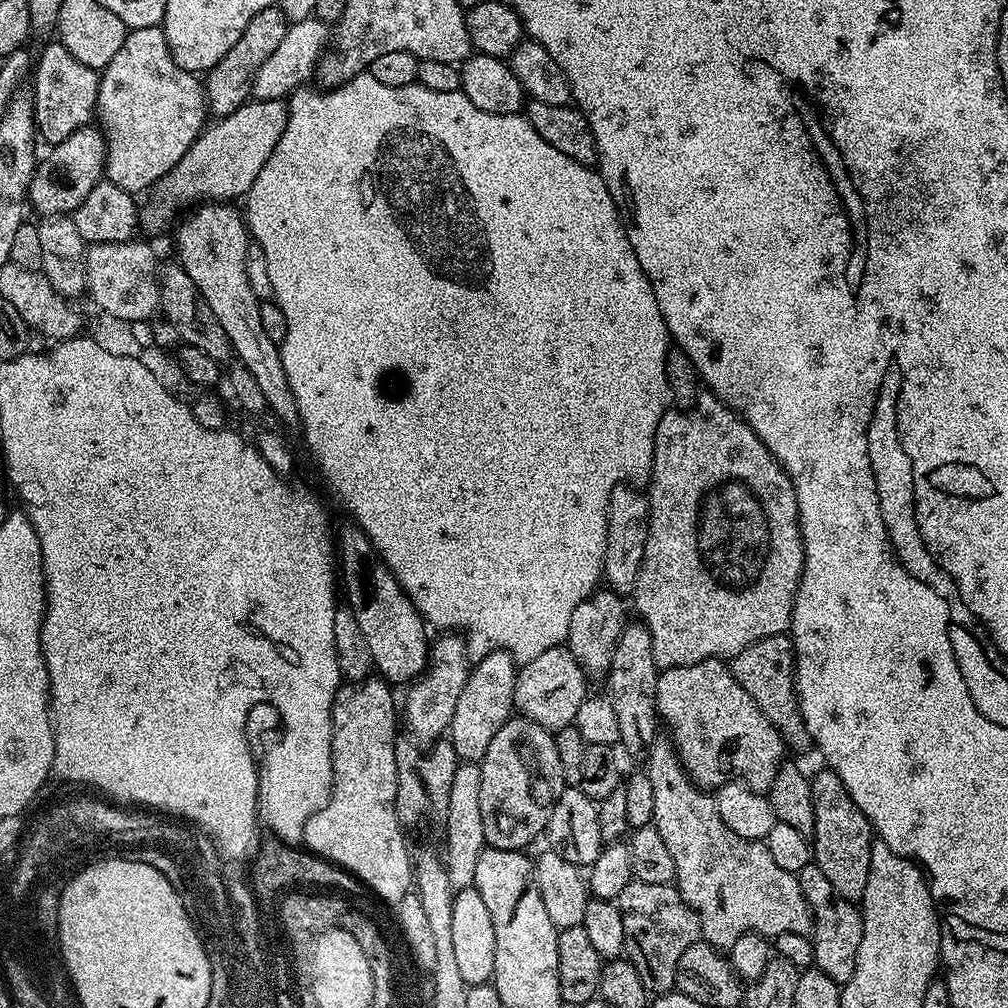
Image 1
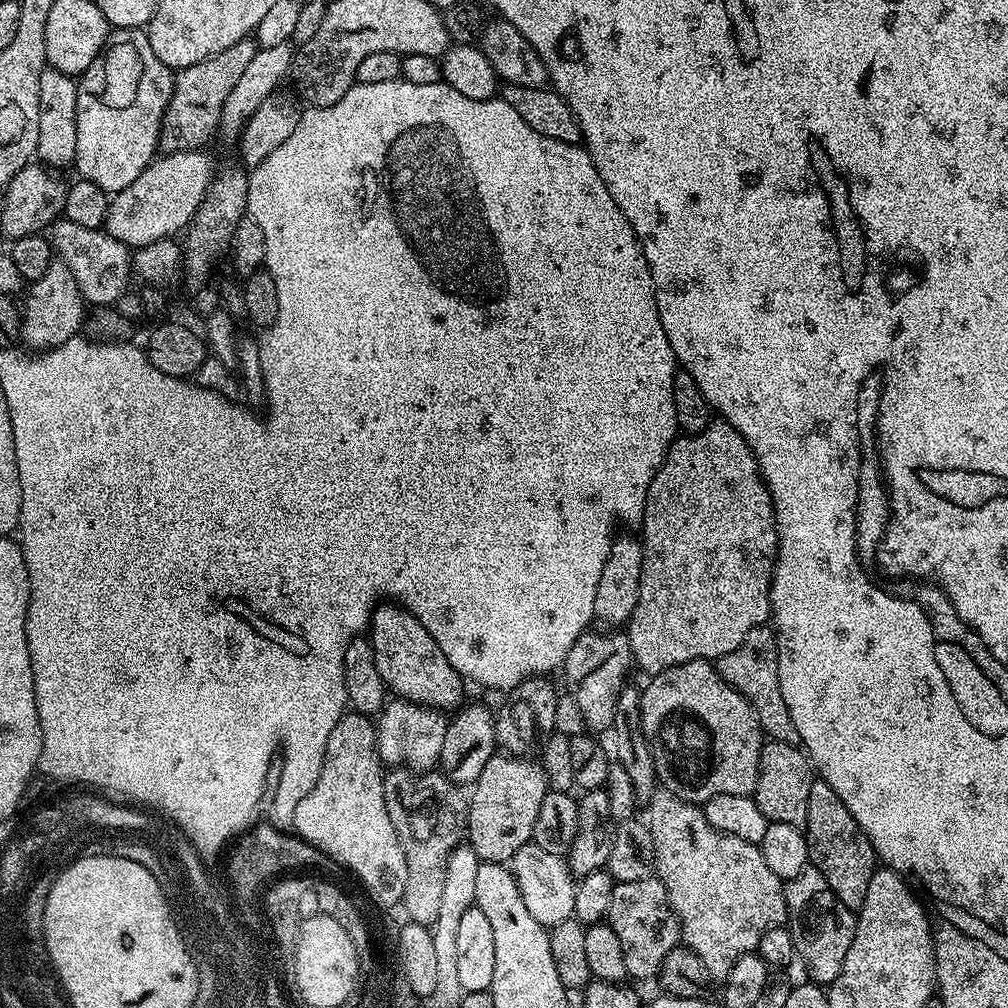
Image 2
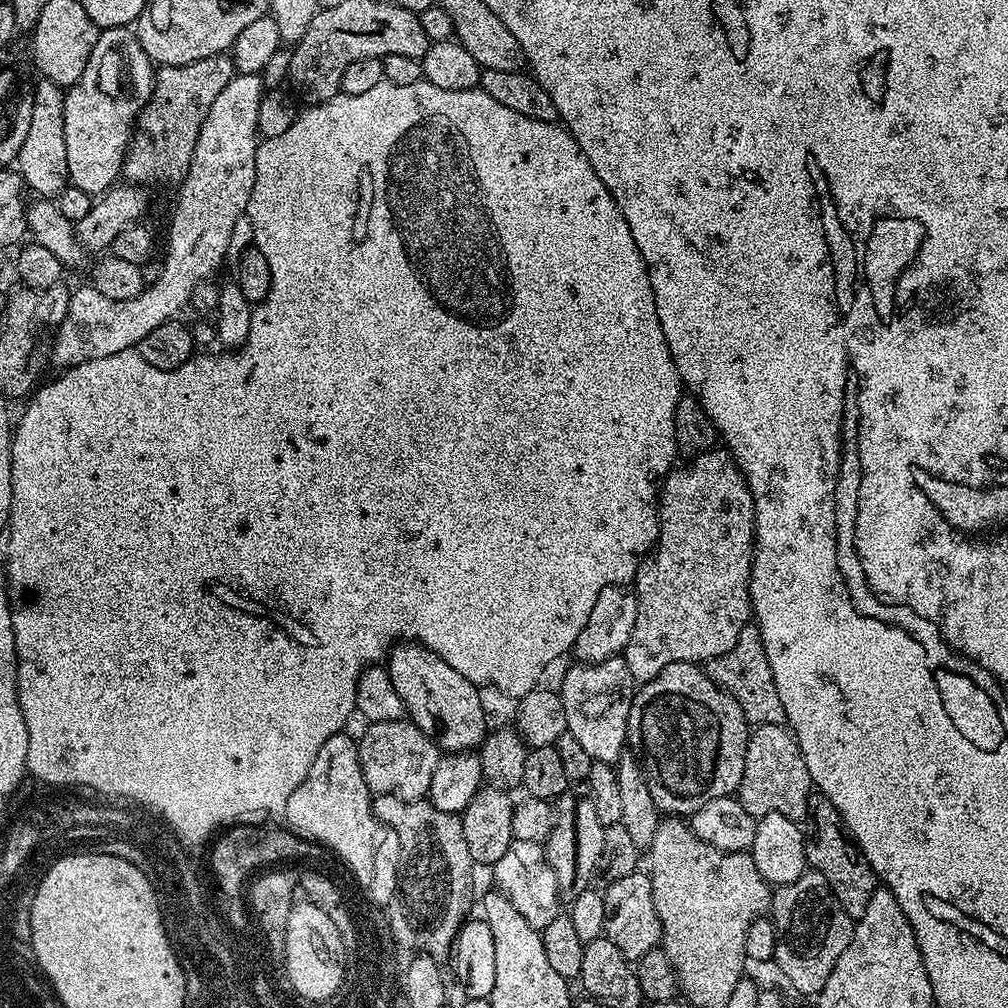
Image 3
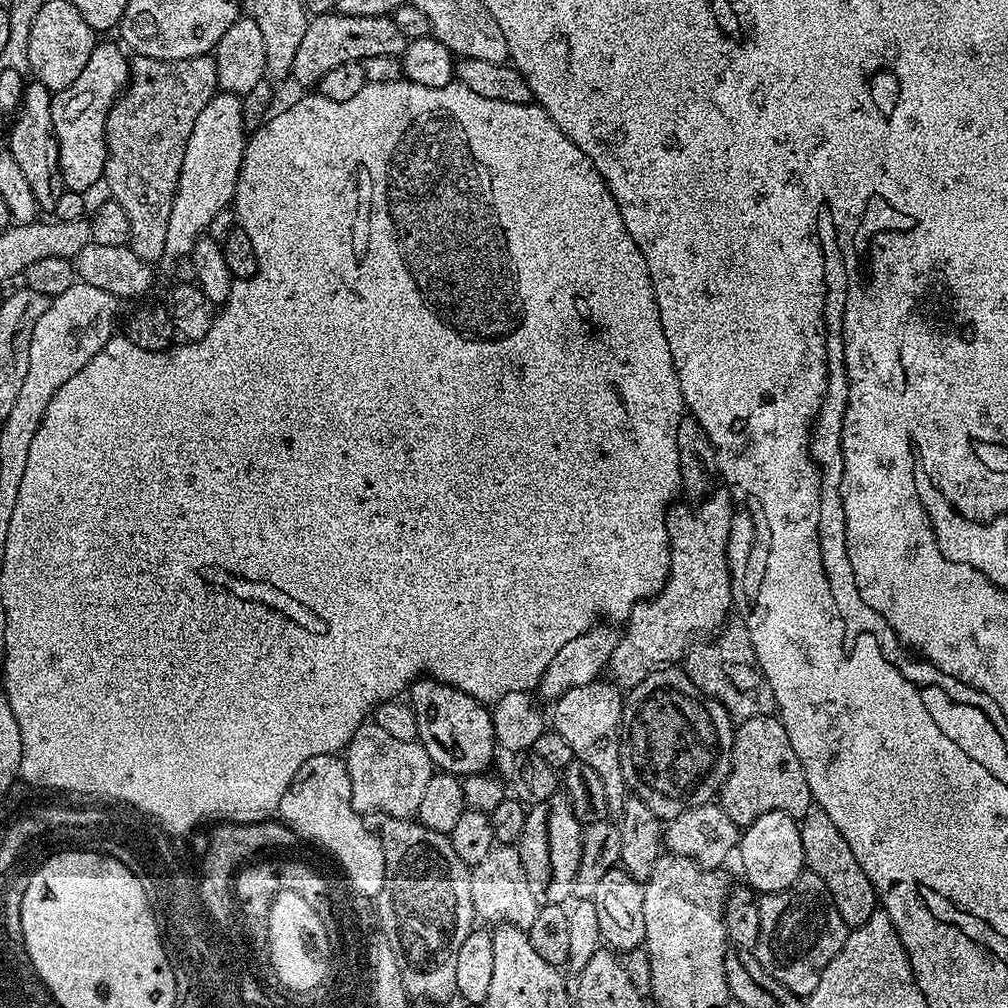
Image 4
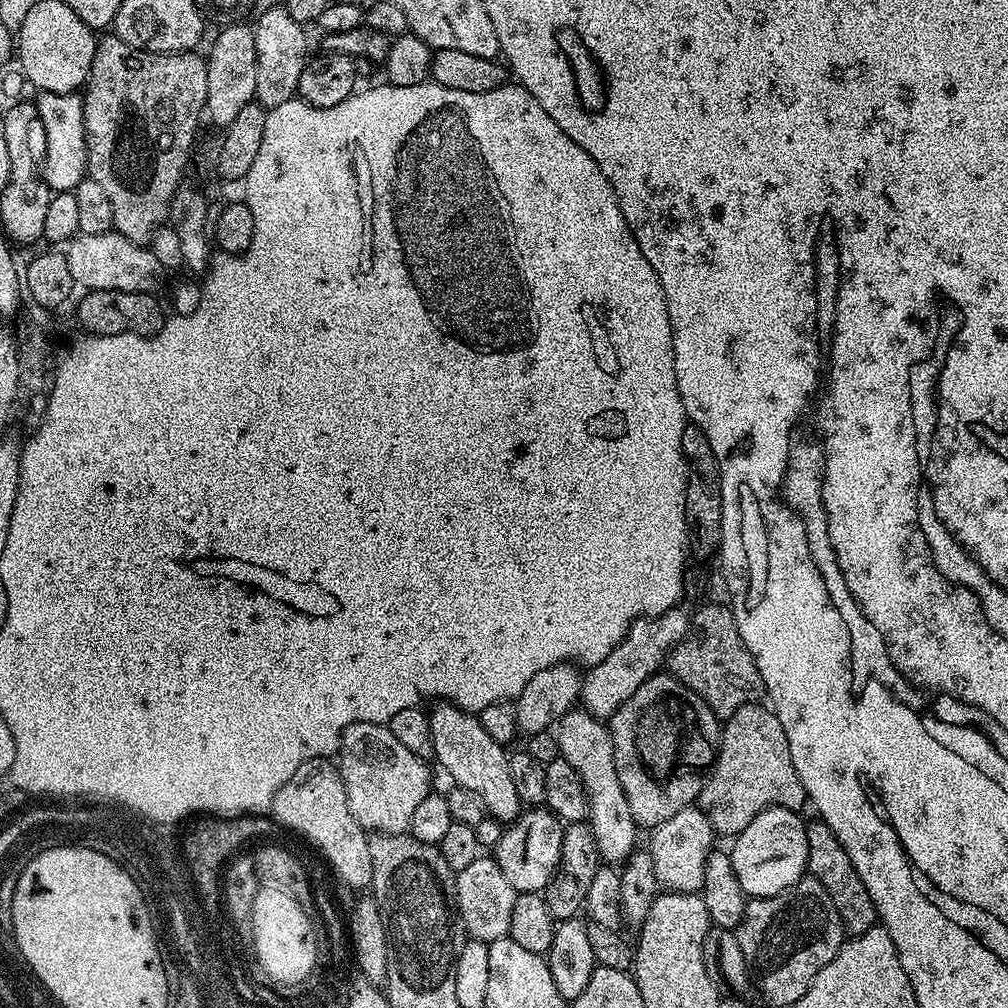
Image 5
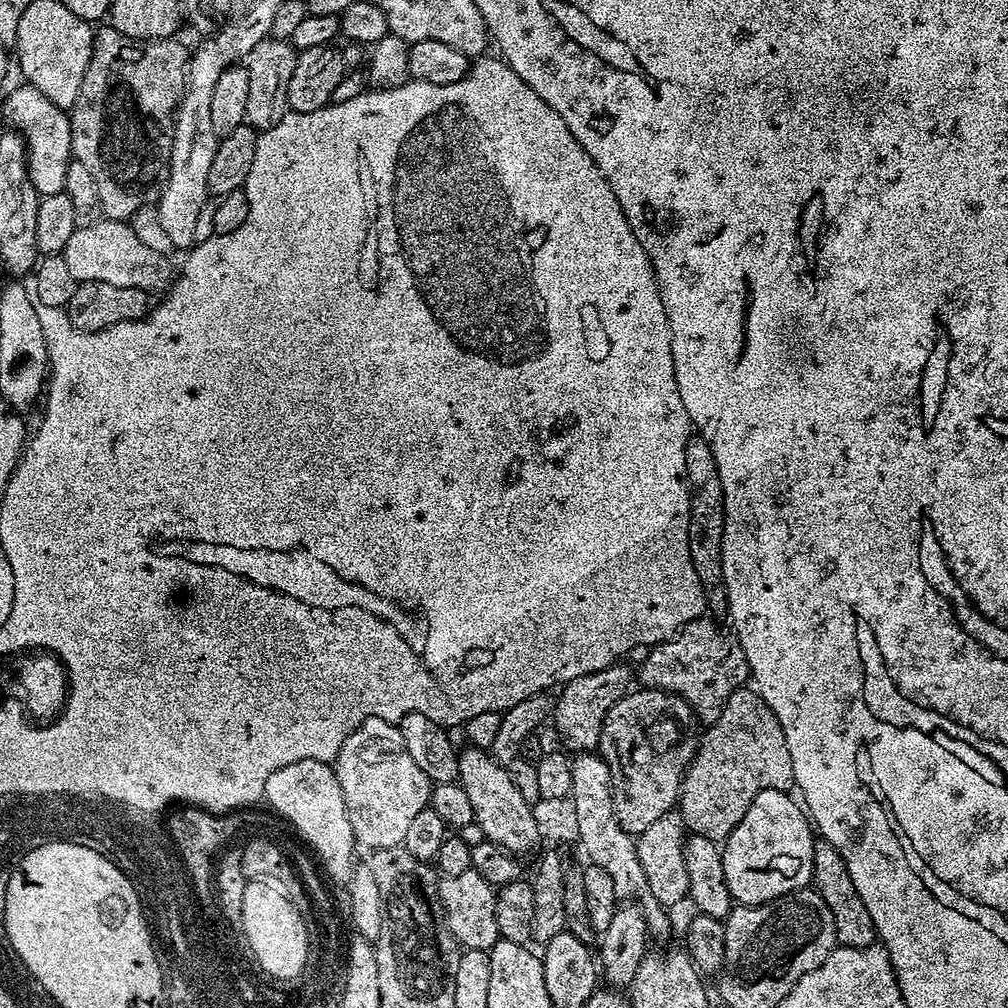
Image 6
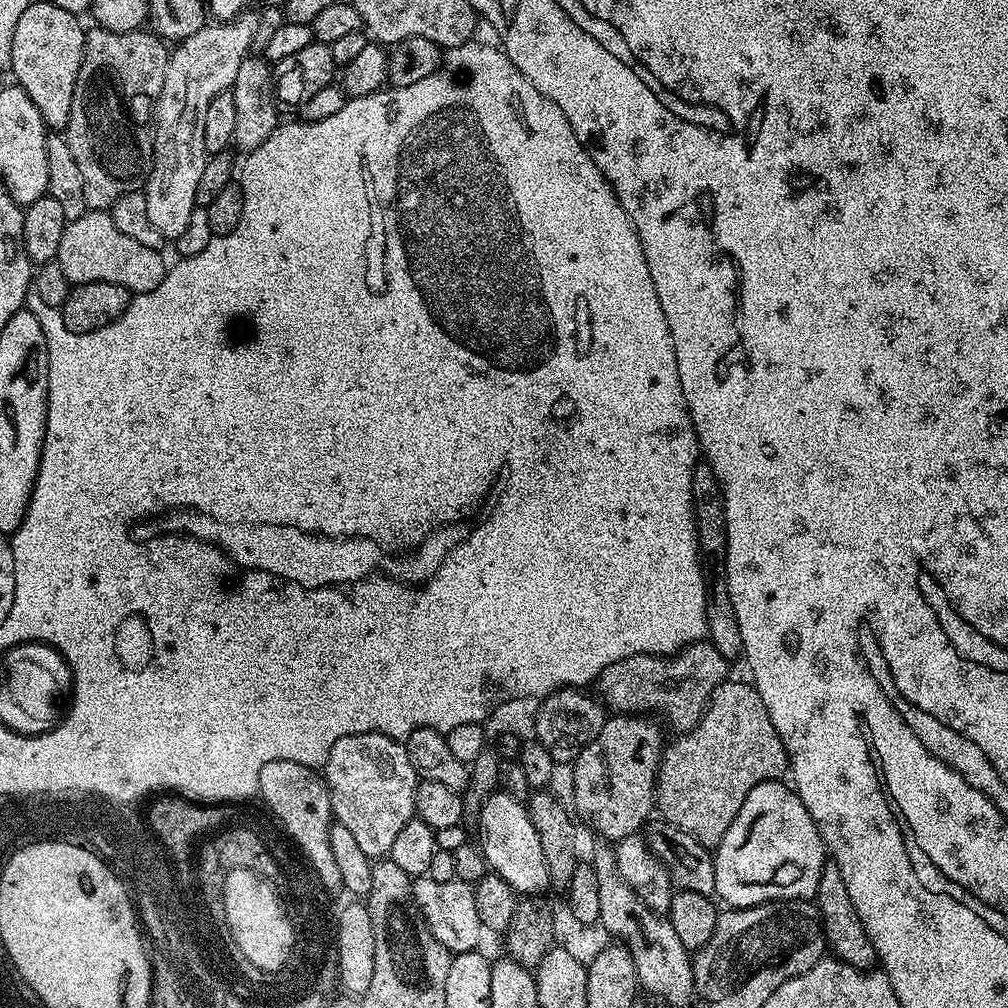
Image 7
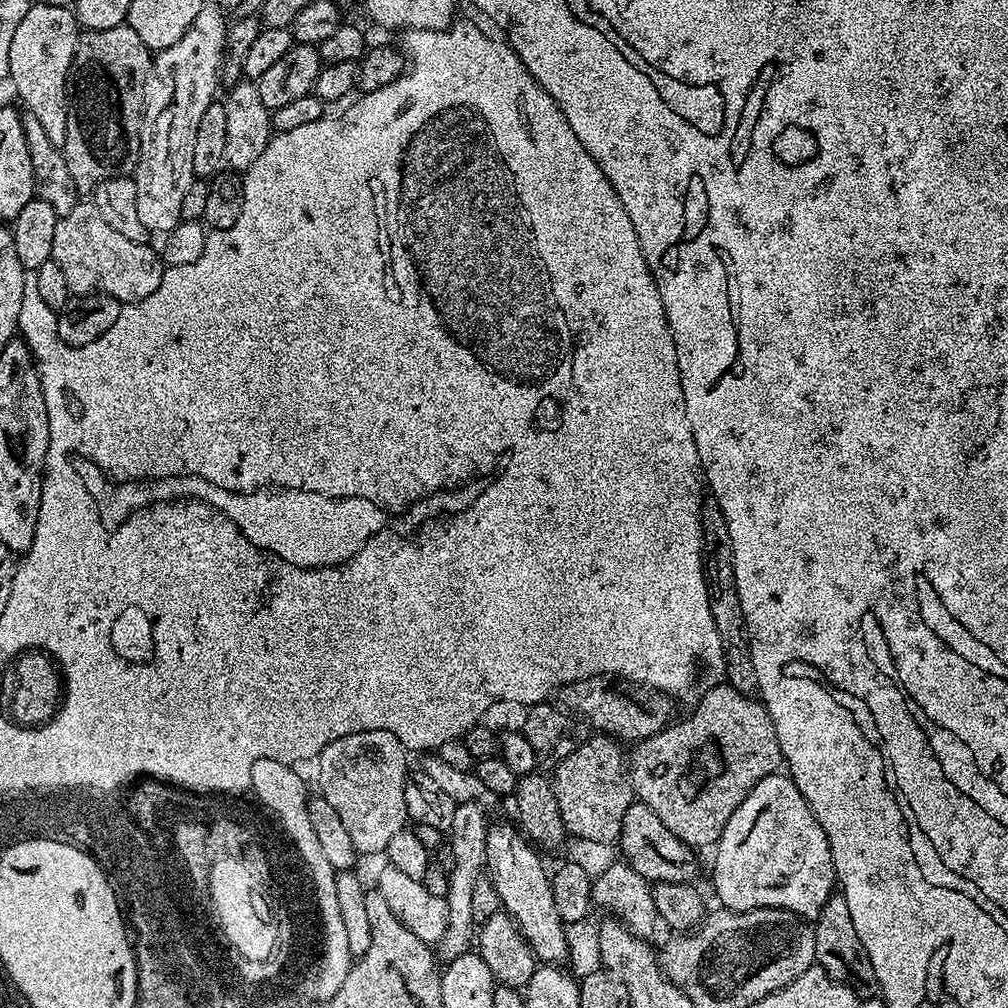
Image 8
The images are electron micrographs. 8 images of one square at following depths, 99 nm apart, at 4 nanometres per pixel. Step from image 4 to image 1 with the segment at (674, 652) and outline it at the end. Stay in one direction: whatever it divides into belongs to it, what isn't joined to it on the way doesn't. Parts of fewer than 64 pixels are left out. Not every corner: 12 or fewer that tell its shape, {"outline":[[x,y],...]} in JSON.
{"outline":[[701,391],[662,414],[634,599],[657,669],[792,627],[796,487]]}

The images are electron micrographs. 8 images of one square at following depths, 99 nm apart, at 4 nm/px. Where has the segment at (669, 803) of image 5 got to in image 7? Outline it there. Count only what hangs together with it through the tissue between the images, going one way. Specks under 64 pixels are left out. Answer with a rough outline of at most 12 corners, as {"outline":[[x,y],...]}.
{"outline":[[609,715],[571,765],[572,800],[608,842],[657,807],[666,739]]}

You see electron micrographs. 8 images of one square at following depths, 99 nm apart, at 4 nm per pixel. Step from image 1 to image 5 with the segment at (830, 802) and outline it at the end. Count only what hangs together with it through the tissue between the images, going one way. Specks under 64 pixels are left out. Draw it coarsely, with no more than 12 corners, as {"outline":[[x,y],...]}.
{"outline":[[819,818],[804,830],[807,875],[826,886],[845,933],[877,927],[850,854]]}

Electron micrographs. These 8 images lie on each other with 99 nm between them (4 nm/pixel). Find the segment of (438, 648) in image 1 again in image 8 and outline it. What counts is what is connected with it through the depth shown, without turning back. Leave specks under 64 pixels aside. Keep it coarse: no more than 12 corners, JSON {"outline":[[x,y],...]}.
{"outline":[[394,734],[320,751],[319,795],[357,853],[383,853],[409,823],[409,757]]}

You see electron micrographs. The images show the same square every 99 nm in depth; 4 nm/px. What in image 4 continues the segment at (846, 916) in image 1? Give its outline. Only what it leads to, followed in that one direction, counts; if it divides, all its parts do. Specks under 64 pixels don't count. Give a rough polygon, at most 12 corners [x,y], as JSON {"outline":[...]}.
{"outline":[[807,870],[759,897],[756,961],[807,998],[850,931]]}

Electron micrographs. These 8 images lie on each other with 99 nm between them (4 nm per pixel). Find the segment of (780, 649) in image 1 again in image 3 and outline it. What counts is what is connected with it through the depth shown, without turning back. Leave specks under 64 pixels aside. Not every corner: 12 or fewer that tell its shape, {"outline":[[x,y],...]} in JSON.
{"outline":[[750,622],[730,651],[707,661],[749,725],[785,723],[786,710]]}

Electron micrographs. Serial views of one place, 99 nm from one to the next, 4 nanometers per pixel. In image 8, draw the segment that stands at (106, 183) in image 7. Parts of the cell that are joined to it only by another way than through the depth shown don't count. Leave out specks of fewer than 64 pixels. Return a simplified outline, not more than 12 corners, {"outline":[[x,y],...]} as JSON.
{"outline":[[127,23],[85,31],[62,145],[91,193],[140,161],[148,48]]}

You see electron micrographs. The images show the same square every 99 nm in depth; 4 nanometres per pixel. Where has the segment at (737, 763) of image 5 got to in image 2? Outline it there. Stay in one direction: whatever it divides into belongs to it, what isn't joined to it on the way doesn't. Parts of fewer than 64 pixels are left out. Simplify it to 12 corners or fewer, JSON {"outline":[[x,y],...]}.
{"outline":[[768,740],[754,793],[773,824],[803,830],[814,769]]}

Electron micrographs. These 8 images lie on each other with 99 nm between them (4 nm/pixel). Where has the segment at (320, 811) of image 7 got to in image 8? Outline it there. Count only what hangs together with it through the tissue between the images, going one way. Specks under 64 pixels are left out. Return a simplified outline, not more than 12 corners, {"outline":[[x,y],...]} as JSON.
{"outline":[[254,762],[260,796],[283,816],[311,864],[324,908],[320,993],[338,994],[354,957],[334,890],[336,871],[314,834],[291,764]]}

